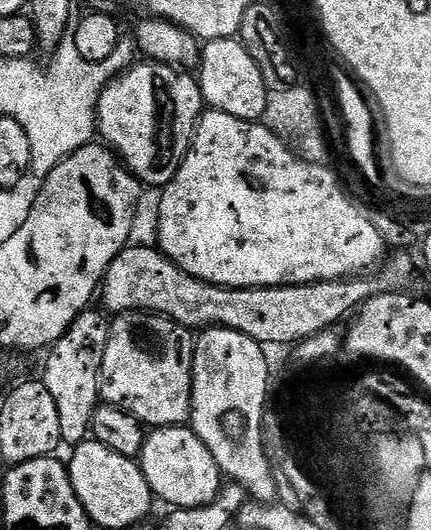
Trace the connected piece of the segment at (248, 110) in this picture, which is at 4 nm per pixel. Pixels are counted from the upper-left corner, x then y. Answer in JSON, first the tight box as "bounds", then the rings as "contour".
{"bounds":[197,39,268,121],"contour":[[[208,39],[202,44],[197,60],[197,78],[204,104],[212,111],[229,113],[229,117],[259,121],[267,109],[268,90],[257,69],[257,61],[249,57],[249,49],[234,39]]]}

